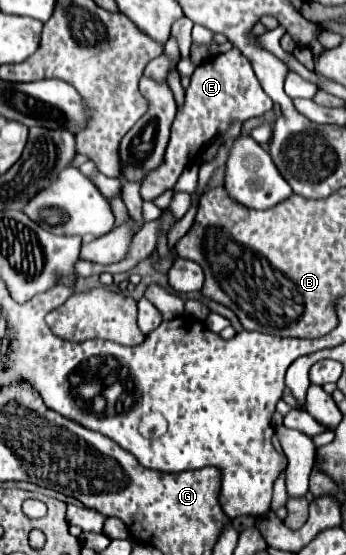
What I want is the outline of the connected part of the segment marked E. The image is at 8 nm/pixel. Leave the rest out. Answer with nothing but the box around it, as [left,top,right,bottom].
[140,47,272,201]

